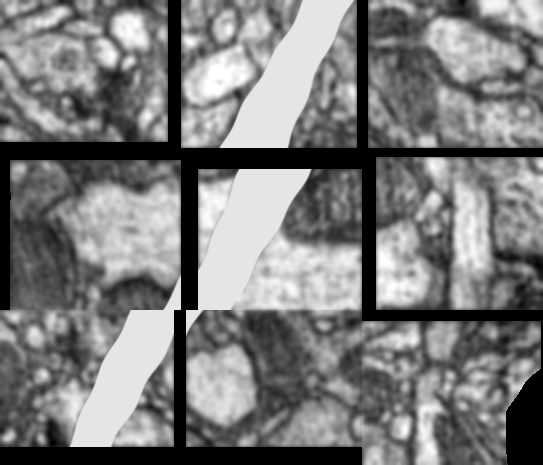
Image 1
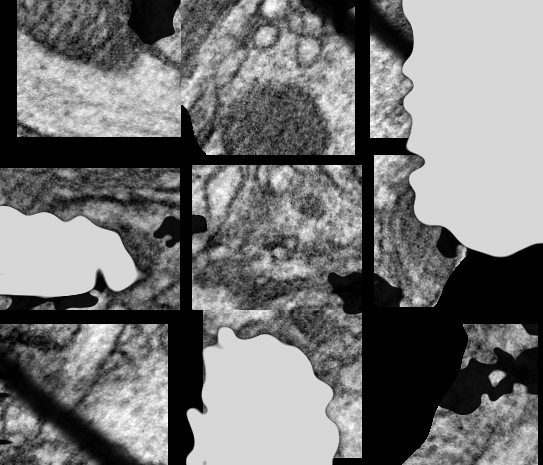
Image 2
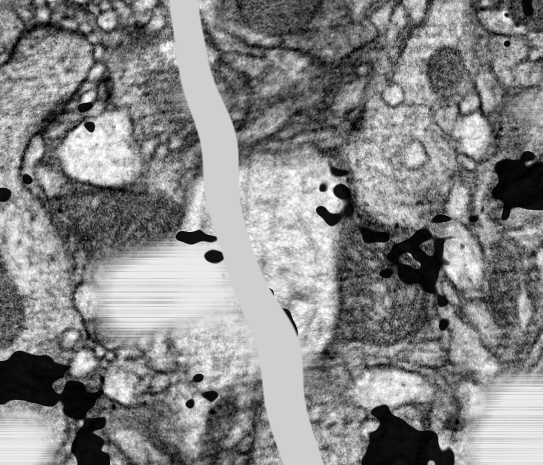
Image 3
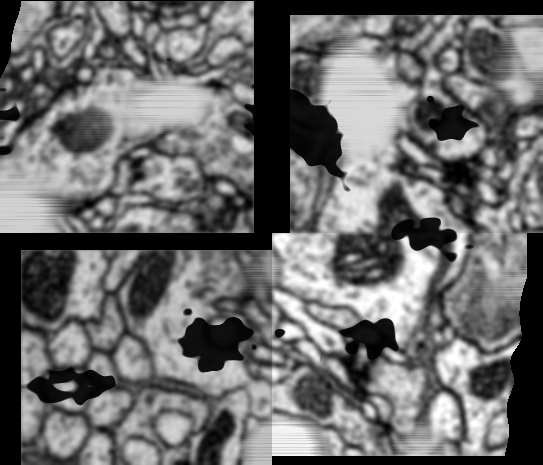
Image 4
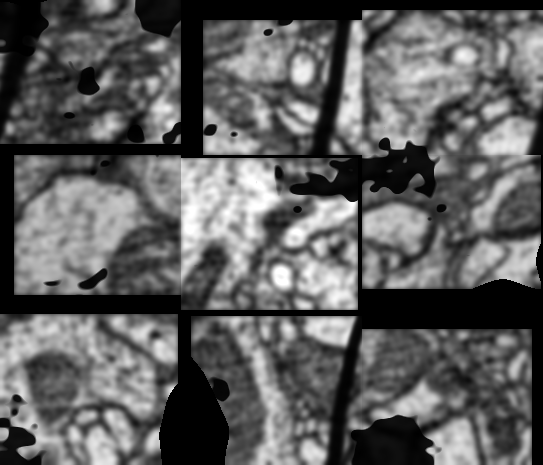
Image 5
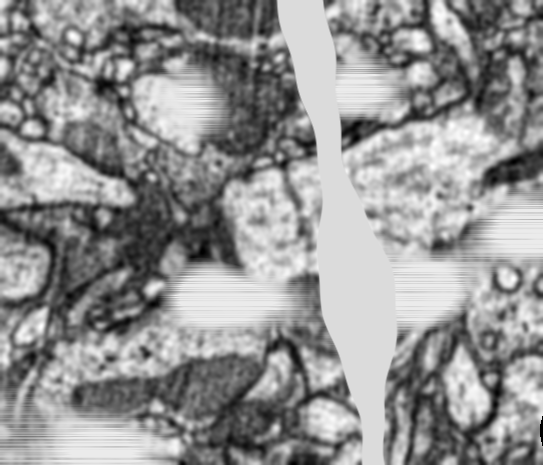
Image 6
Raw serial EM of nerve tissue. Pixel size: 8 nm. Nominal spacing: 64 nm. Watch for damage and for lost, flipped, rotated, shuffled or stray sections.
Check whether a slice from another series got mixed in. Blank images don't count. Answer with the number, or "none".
4

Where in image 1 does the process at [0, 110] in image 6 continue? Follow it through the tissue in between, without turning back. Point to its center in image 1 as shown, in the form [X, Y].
[37, 337]

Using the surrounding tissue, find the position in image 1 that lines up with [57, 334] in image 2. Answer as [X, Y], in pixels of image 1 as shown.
[506, 243]

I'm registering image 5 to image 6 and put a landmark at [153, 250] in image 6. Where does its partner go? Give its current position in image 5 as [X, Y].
[84, 116]

